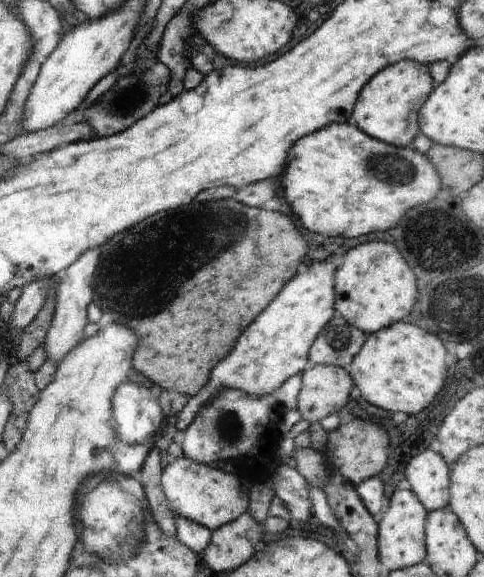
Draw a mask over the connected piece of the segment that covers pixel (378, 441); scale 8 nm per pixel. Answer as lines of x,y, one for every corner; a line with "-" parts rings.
359,418
344,421
336,430
327,433
327,442
331,462
354,487
367,478
377,476
386,468
390,440
379,424

